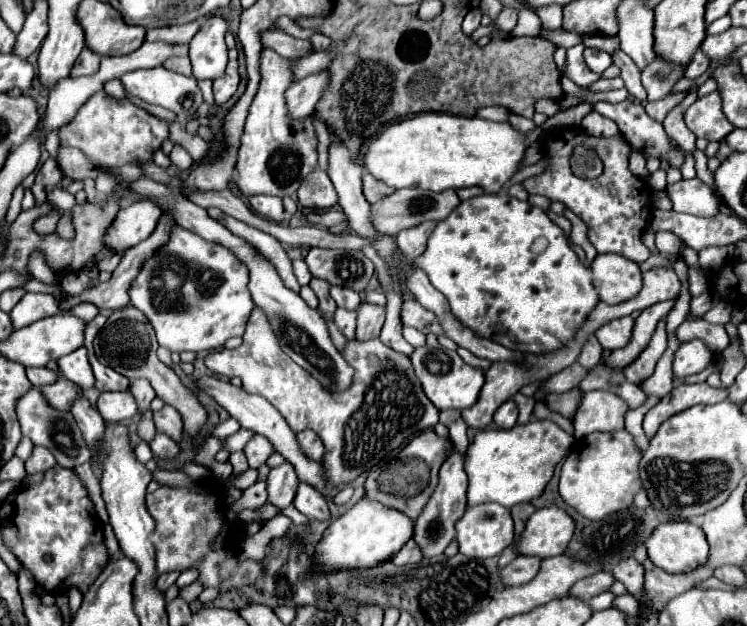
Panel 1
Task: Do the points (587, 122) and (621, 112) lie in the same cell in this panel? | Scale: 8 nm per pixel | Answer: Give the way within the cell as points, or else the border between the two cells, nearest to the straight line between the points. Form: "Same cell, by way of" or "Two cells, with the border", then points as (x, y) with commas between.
Two cells, with the border (593, 110), (614, 121), (618, 126), (619, 132)

